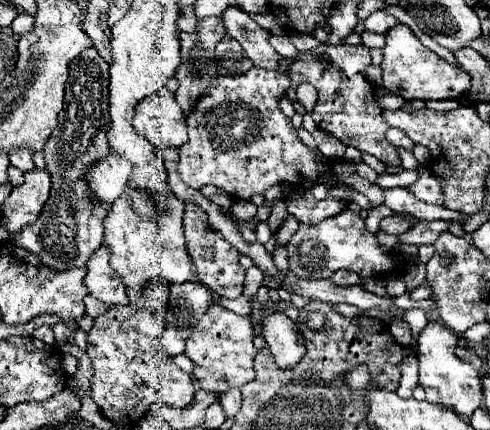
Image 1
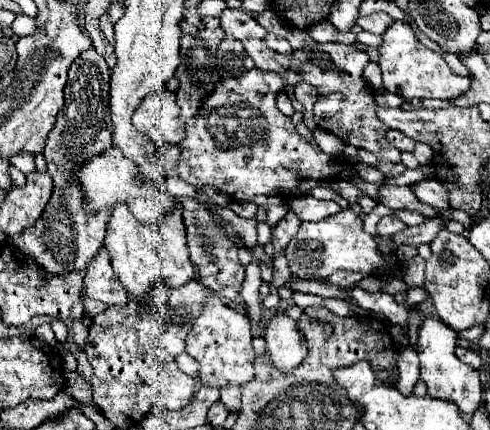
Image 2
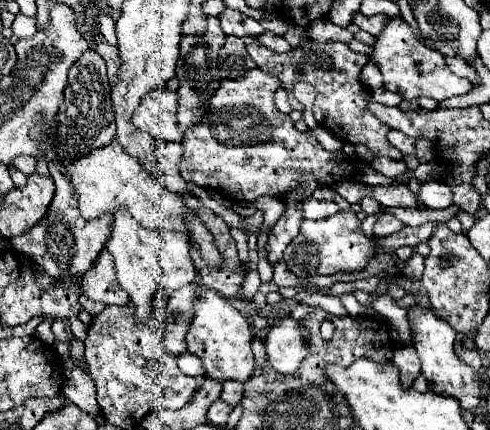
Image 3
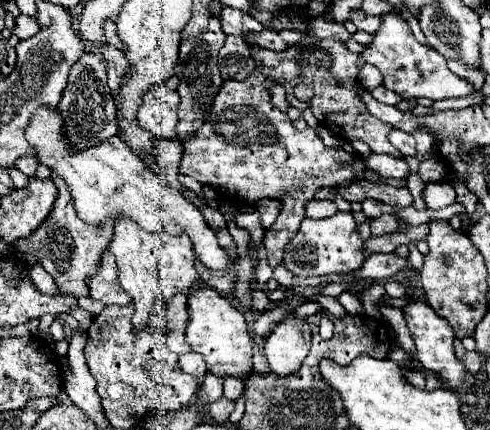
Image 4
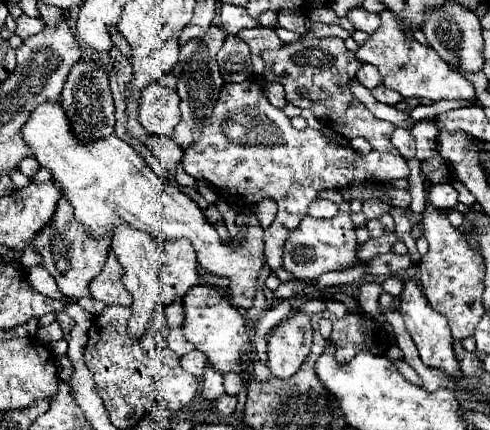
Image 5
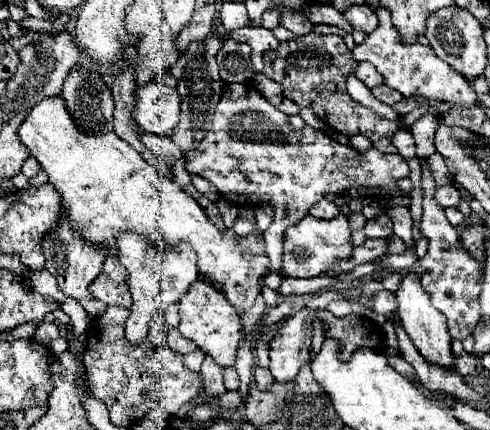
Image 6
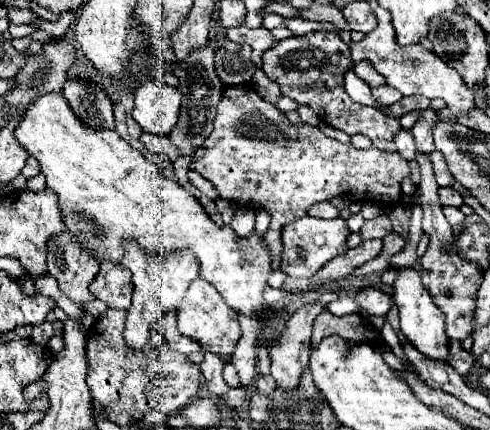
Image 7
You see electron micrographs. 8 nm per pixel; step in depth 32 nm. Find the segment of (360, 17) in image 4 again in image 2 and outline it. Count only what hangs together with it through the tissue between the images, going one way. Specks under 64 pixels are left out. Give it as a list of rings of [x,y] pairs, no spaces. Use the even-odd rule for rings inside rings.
[[[374,12],[374,14],[366,16],[366,18],[358,18],[356,24],[362,26],[366,32],[372,32],[372,34],[384,34],[386,28],[388,28],[390,24],[394,24],[394,18],[388,16],[388,14],[384,14],[384,12]]]

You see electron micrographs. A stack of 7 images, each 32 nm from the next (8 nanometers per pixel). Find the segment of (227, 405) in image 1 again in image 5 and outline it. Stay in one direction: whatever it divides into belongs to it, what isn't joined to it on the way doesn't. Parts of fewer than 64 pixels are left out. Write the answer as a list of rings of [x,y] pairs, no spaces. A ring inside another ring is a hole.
[[[228,374],[228,376],[224,376],[224,390],[226,390],[228,396],[232,396],[232,394],[240,394],[240,390],[242,390],[242,378],[236,376],[236,374]]]

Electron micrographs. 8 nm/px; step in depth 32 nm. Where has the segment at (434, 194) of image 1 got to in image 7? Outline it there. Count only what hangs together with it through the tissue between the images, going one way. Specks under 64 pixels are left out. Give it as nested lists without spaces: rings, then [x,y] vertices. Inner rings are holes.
[[[452,186],[440,188],[440,190],[438,190],[438,200],[440,200],[442,206],[456,206],[456,208],[462,206],[462,196],[460,196],[460,192],[456,192]]]

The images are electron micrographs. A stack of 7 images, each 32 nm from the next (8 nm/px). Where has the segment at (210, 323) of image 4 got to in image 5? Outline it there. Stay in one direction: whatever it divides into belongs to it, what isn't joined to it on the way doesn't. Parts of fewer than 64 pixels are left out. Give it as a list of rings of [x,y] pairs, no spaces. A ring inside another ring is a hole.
[[[194,286],[188,290],[184,296],[184,336],[188,342],[194,344],[196,350],[200,350],[208,364],[218,370],[220,374],[226,372],[240,372],[242,362],[248,360],[248,354],[252,352],[252,342],[250,342],[250,332],[244,322],[244,316],[230,304],[228,298],[222,296],[216,288],[208,286]]]

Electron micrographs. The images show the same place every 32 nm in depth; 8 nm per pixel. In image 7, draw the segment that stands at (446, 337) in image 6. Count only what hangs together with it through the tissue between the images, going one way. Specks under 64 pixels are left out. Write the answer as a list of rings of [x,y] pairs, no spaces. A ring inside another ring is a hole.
[[[412,268],[398,270],[398,280],[394,286],[394,300],[400,312],[400,328],[410,340],[410,344],[414,344],[416,350],[420,350],[430,360],[448,362],[450,360],[450,354],[448,354],[450,338],[446,336],[444,314],[432,304],[432,296],[428,296],[428,290],[420,284],[420,274],[416,270]]]

